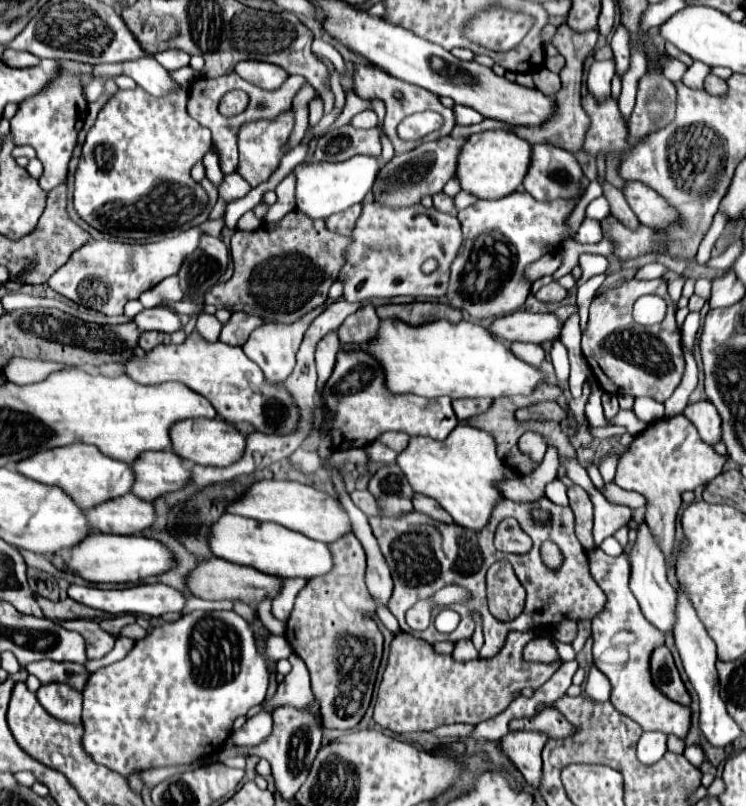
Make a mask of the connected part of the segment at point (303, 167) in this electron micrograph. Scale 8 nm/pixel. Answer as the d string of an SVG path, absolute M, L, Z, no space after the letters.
M355 156L345 162L307 162L299 164L293 170L296 181L296 208L311 218L329 218L331 214L343 212L353 204L363 202L363 198L371 192L381 164L373 156Z

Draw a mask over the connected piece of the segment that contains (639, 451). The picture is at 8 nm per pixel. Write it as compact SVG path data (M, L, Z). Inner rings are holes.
M683 414L669 420L659 420L653 428L647 428L643 434L635 436L631 448L619 460L613 482L623 490L635 490L647 498L645 524L659 544L667 566L675 552L675 518L681 508L681 494L711 482L717 474L721 474L723 464L725 458L719 456L709 444L703 444L697 428Z

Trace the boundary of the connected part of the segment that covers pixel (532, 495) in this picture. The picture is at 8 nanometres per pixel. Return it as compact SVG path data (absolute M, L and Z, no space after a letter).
M547 448L547 458L539 464L539 468L527 476L527 478L513 478L507 484L503 484L503 492L507 492L507 498L513 502L535 502L545 496L545 486L555 480L557 474L557 452L555 448Z

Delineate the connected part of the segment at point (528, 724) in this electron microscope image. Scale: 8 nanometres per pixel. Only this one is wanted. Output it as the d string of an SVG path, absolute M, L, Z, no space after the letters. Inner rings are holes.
M551 710L551 712L541 712L537 718L519 718L513 720L509 724L509 728L513 732L517 730L529 730L529 732L543 732L549 738L557 738L557 736L569 736L571 734L571 724L567 724L567 720L563 718L563 714L559 710Z

